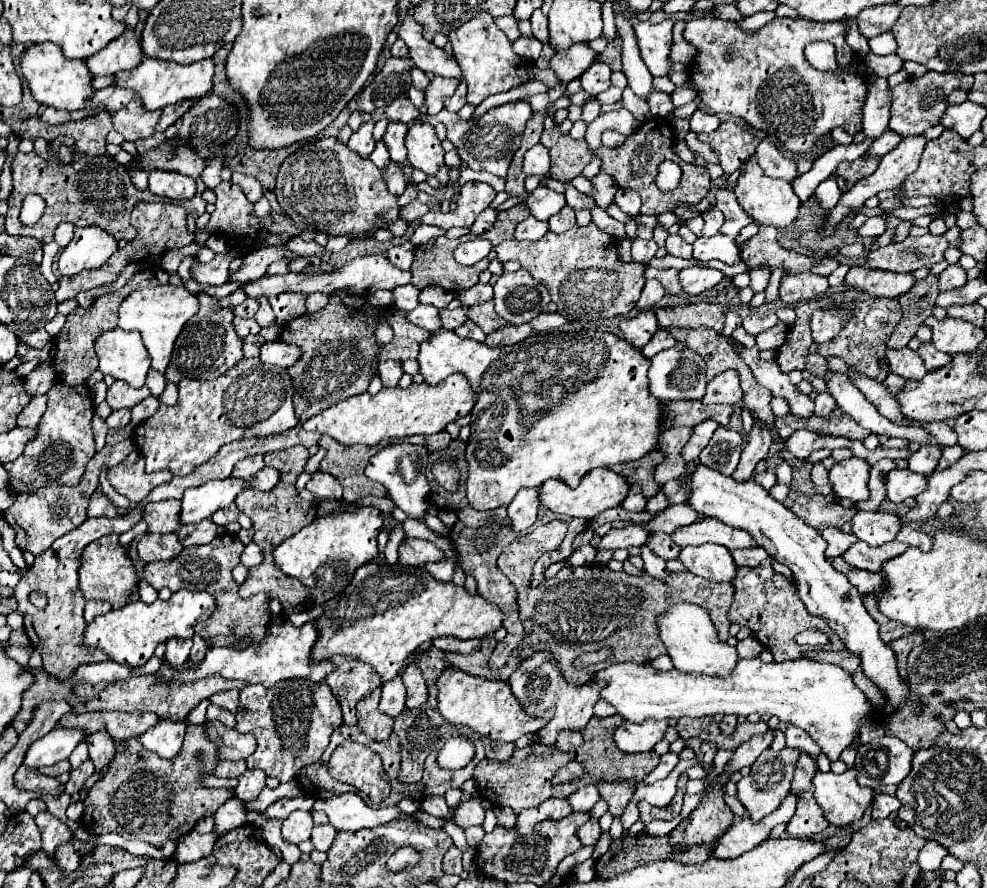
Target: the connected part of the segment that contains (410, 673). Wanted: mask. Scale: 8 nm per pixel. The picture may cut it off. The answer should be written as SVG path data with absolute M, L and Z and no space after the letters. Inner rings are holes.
M410 665L404 673L402 673L402 681L408 689L408 701L406 707L408 709L416 709L420 707L426 699L428 699L428 687L426 681L422 677L422 671L416 665Z

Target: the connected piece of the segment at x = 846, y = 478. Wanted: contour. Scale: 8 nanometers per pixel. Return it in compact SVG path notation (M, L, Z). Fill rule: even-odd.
M844 459L830 469L830 481L834 495L848 499L852 503L868 499L868 475L870 463L864 459Z

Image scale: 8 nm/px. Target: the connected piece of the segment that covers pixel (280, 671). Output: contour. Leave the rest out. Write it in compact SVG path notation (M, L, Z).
M306 623L302 627L292 627L292 625L270 625L264 639L258 641L256 645L244 649L244 651L236 651L230 647L212 647L208 649L204 661L200 661L200 665L196 669L188 669L188 671L174 671L170 669L168 663L164 663L160 667L160 671L156 673L158 677L172 681L172 679L180 679L180 681L198 681L206 675L222 675L226 679L242 679L248 685L252 683L262 683L266 687L276 685L282 679L292 679L292 677L302 677L302 679L312 679L314 683L320 683L328 673L332 673L336 669L336 665L332 661L312 661L312 647L318 641L318 629L314 627L314 623Z

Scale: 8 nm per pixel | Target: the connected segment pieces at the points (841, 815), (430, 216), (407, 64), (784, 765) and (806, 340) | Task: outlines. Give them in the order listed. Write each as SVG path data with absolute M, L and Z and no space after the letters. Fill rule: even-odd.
M848 769L840 775L832 771L818 771L812 785L816 803L822 807L824 817L836 827L844 827L858 821L870 807L874 797L874 791L870 787L858 785L854 769Z
M468 181L462 185L462 191L456 201L454 211L428 211L420 221L428 225L438 225L442 229L450 227L470 227L474 219L490 207L494 201L496 191L488 183L478 183L478 181Z
M390 57L386 61L386 65L382 67L382 71L358 93L358 109L364 113L370 113L374 119L396 119L402 123L412 123L416 121L422 113L420 109L416 109L412 105L412 101L408 99L408 87L410 87L410 69L414 67L414 63L410 59L396 59Z
M766 749L756 761L754 765L750 767L750 775L742 777L738 781L738 799L740 803L746 807L748 811L748 817L758 823L762 821L766 815L770 815L772 811L776 811L780 807L780 803L786 799L786 795L790 793L790 783L792 783L792 775L794 775L794 769L796 769L796 761L800 757L800 749L782 749L782 751L772 751L772 749Z
M812 299L812 301L798 303L794 307L796 319L788 327L786 341L776 351L776 363L778 363L778 367L780 367L782 373L790 373L794 369L804 371L804 367L806 367L806 355L810 353L810 345L812 345L810 313L820 303L822 303L822 299Z

